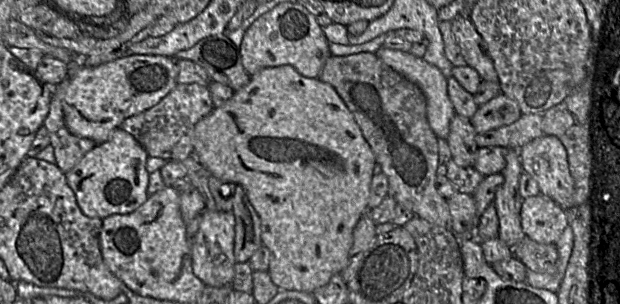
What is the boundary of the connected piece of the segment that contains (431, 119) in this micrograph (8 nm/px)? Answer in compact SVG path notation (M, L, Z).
M381 48L375 54L386 65L421 89L427 102L427 121L430 128L438 139L446 139L451 121L455 116L455 111L447 92L448 78L437 67L427 63L422 58L414 57L408 52Z

